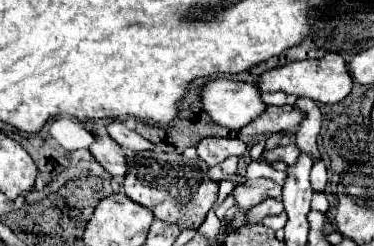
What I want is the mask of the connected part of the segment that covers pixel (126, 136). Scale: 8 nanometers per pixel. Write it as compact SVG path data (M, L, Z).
M114 119L110 121L110 125L106 127L108 135L122 147L130 149L130 151L144 151L144 149L152 149L152 143L146 141L144 137L138 137L138 133L130 131L122 121Z

